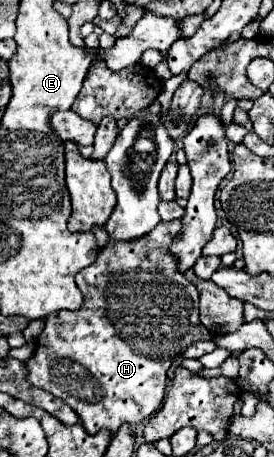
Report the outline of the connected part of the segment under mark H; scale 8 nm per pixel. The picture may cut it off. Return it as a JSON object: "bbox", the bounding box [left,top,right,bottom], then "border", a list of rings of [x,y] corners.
{"bbox":[25,220,211,432],"border":[[[181,220],[159,222],[149,236],[133,244],[107,244],[97,260],[75,276],[77,288],[83,294],[83,306],[77,312],[61,310],[45,318],[45,328],[37,338],[35,352],[25,362],[25,378],[35,388],[47,390],[67,402],[77,412],[87,432],[97,432],[101,428],[117,432],[121,424],[129,424],[131,430],[135,430],[139,422],[161,408],[167,370],[173,358],[181,356],[193,342],[211,340],[211,334],[199,322],[199,292],[177,272],[177,260],[169,256],[169,244],[179,232]]]}

